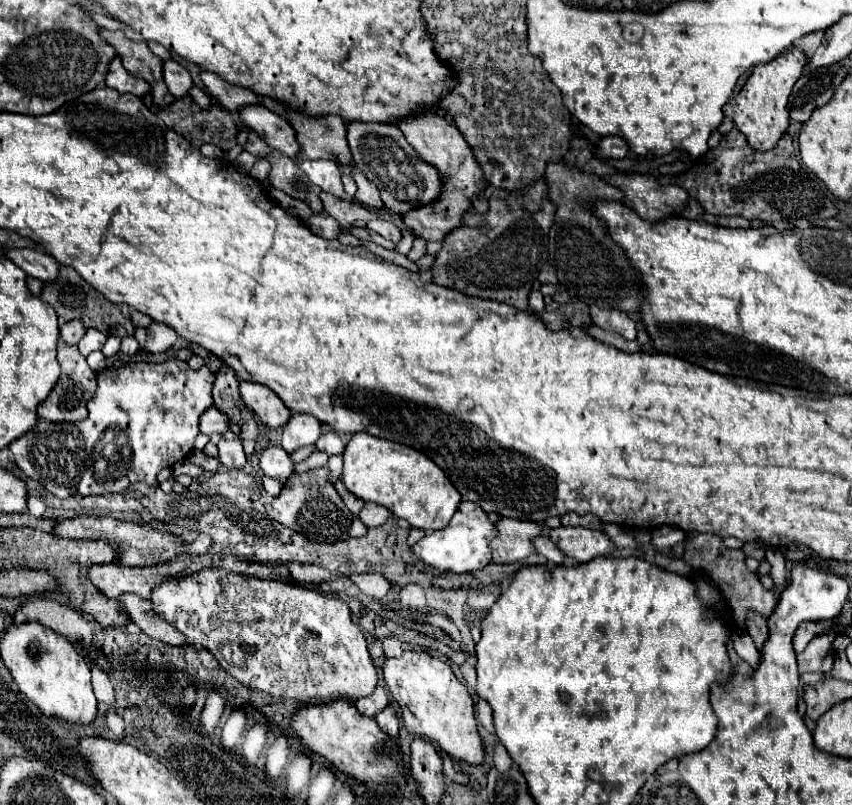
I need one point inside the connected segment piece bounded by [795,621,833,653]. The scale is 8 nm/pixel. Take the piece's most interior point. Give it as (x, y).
(805, 631)

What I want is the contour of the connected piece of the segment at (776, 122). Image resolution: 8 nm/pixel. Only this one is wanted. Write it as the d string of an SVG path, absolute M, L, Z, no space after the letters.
M793 47L787 53L781 53L775 57L775 61L769 61L767 65L757 65L739 91L739 95L733 99L731 107L735 111L733 121L741 133L745 133L751 147L759 151L767 151L775 147L779 137L789 127L789 113L787 113L787 99L789 89L795 85L795 81L801 77L805 65L805 53L799 47Z

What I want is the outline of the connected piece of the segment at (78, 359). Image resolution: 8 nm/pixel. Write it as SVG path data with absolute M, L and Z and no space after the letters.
M63 341L57 343L57 361L61 365L61 379L49 397L39 405L39 417L59 423L59 421L83 421L87 417L87 401L97 389L95 371L87 365L87 359L79 353L77 347L69 347Z

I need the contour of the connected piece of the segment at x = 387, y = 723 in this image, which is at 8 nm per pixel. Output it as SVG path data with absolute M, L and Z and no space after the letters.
M391 705L387 709L383 709L383 713L377 713L375 721L389 737L399 735L399 717L397 717L397 713L395 713L395 709Z

